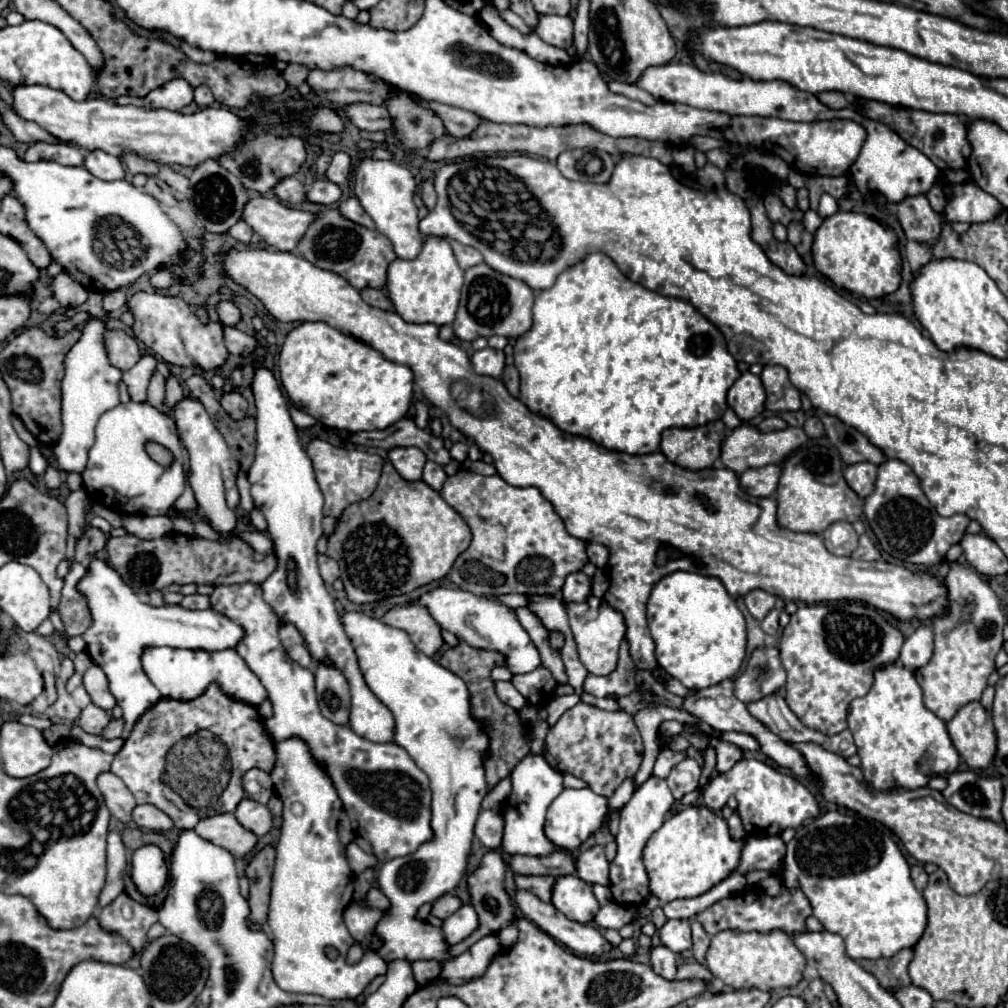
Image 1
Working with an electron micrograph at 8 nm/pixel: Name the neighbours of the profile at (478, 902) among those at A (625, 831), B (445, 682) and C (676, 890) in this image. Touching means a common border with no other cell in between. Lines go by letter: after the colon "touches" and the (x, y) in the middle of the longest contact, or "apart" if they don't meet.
A: apart
B: touches (468, 947)
C: apart

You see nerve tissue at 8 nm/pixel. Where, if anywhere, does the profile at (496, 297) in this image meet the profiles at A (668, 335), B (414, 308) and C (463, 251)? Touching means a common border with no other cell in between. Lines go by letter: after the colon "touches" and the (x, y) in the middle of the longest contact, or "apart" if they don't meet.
A: touches (532, 318)
B: touches (460, 297)
C: touches (473, 265)

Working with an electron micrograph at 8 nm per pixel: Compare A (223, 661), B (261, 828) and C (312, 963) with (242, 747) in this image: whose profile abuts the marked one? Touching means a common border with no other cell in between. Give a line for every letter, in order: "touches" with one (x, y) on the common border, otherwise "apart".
A: touches (206, 689)
B: touches (237, 804)
C: touches (275, 758)

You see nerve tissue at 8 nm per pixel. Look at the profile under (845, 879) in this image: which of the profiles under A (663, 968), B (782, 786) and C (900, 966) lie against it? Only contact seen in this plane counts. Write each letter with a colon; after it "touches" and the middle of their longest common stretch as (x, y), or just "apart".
A: apart
B: touches (810, 819)
C: touches (886, 957)

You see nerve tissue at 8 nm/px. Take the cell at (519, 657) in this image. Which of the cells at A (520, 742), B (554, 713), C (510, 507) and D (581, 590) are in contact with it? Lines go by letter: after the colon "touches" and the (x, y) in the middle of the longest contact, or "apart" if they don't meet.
A: touches (486, 649)
B: apart
C: touches (473, 593)
D: apart

